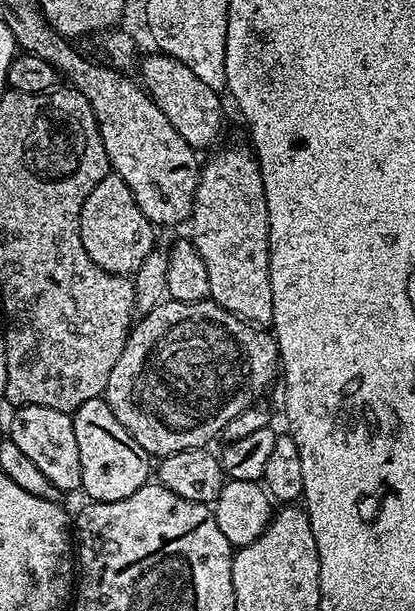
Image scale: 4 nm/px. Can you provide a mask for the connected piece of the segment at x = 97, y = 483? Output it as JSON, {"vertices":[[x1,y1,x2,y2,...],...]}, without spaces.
{"vertices":[[105,397,93,398,84,404,80,404,80,408,75,410,73,415,74,431,76,432,76,445,80,448,80,472,82,473,81,493,87,494,85,497,92,502,111,502,112,500,124,500,124,496,132,496,132,492,136,492,142,486,147,485,152,478,152,458,151,455,144,452,144,448,140,448,140,444,136,444,136,440,132,440,132,436,128,432,128,428,124,428,124,424,120,424,120,420,116,420,116,416,112,412,112,408,106,403]]}

